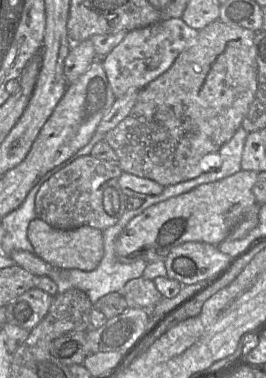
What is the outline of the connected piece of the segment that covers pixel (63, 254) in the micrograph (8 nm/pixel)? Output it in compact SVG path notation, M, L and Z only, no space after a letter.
M35 218L29 223L27 237L34 248L34 254L59 269L92 271L104 256L103 232L90 226L75 229L56 229L45 221Z

